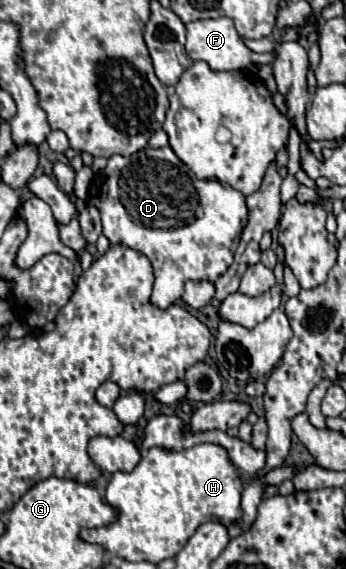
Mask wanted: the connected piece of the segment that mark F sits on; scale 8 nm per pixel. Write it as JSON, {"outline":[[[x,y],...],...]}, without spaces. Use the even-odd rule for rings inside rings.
{"outline":[[[227,16],[217,18],[217,20],[195,20],[195,22],[187,24],[185,50],[191,56],[191,60],[205,60],[213,70],[245,70],[251,66],[259,68],[263,64],[271,64],[271,60],[275,59],[275,51],[257,54],[257,52],[249,50],[243,42],[243,38],[237,34],[233,20]]]}

